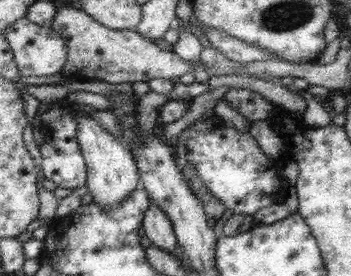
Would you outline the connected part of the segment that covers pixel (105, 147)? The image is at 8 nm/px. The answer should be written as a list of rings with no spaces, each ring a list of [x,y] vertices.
[[[79,115],[78,139],[84,158],[87,161],[88,181],[85,185],[88,193],[93,196],[93,202],[105,208],[112,208],[121,204],[129,197],[137,187],[140,187],[140,170],[135,155],[123,141],[120,141],[111,131],[103,125],[97,125],[97,121],[91,115],[85,117]]]

